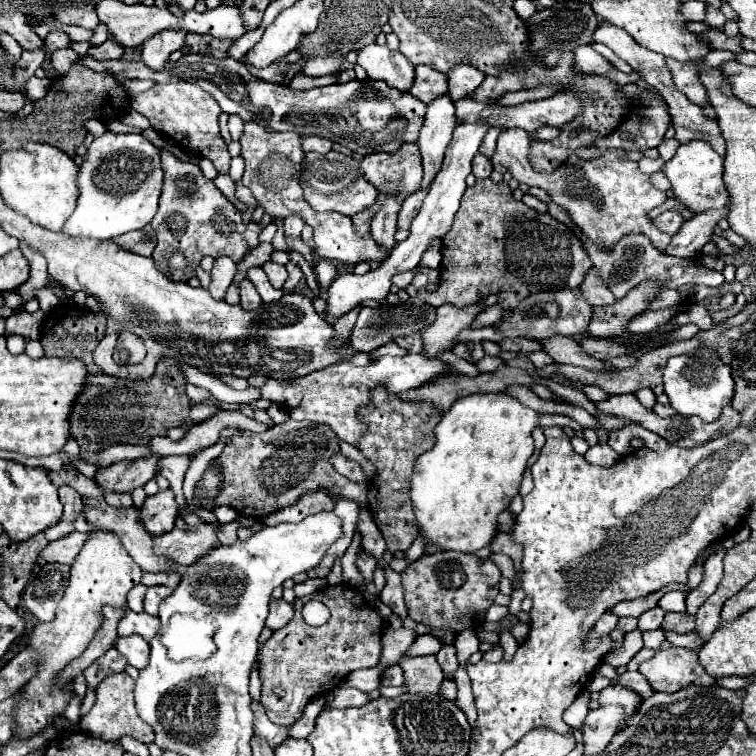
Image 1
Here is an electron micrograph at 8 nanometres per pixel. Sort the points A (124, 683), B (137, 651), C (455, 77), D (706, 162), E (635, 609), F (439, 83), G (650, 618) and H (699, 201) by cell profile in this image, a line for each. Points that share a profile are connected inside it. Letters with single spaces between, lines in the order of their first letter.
A
B
C
D H
E
F
G

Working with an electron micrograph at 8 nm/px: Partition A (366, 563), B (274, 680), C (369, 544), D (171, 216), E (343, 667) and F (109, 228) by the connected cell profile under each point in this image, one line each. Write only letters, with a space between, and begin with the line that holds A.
A
B E
C
D
F

